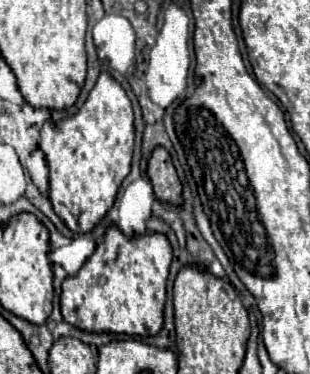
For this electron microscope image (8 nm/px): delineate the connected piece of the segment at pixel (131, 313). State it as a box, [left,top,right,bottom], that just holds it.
[60,225,172,335]

